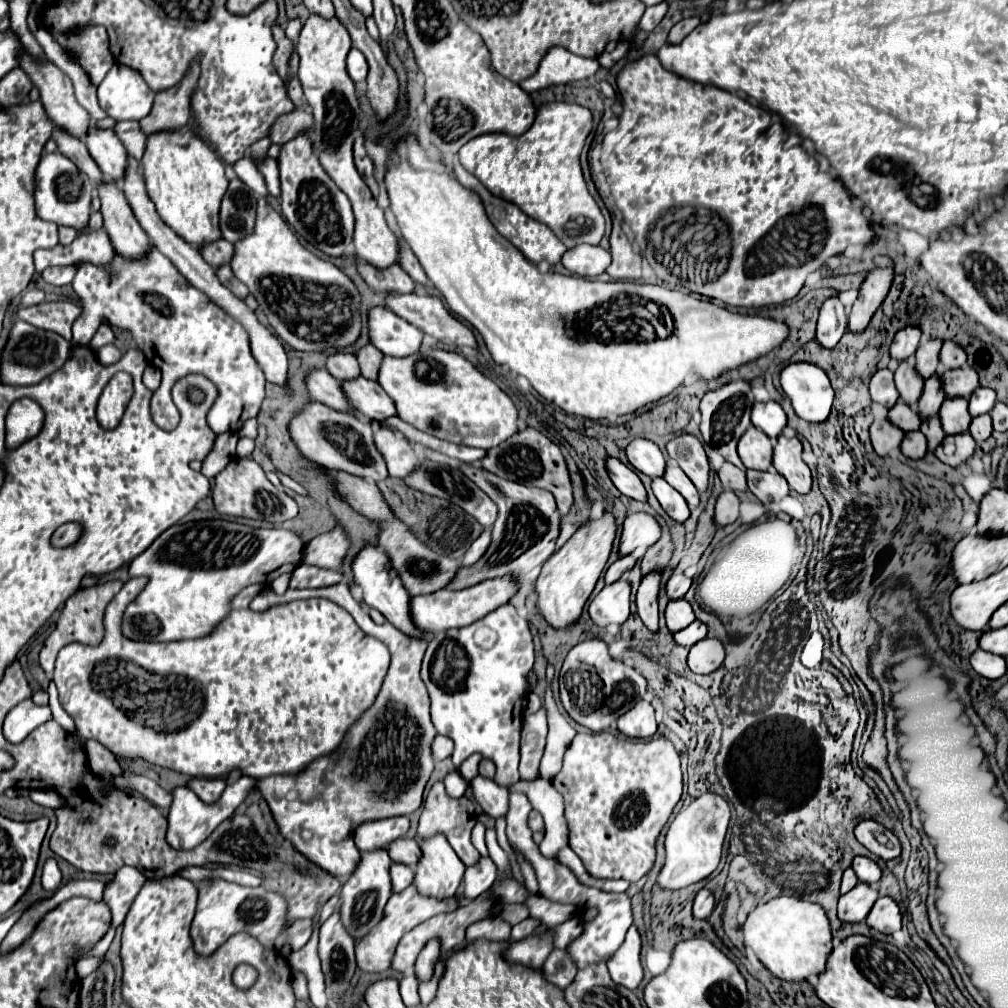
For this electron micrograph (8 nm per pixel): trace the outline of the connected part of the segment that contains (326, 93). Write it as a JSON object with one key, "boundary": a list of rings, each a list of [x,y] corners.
{"boundary":[[[309,16],[299,42],[297,42],[297,54],[301,58],[299,62],[299,80],[303,84],[305,100],[311,106],[311,114],[315,118],[313,128],[313,148],[319,152],[321,166],[325,172],[333,178],[333,182],[349,196],[355,212],[355,252],[361,260],[373,264],[375,268],[389,268],[399,262],[399,238],[391,232],[391,228],[385,222],[385,212],[377,206],[375,198],[371,196],[371,190],[359,176],[355,164],[353,164],[353,132],[359,126],[359,120],[363,116],[359,108],[359,100],[355,96],[355,84],[347,76],[345,70],[345,58],[351,50],[351,38],[347,28],[339,22],[337,16],[323,18],[323,16]]]}

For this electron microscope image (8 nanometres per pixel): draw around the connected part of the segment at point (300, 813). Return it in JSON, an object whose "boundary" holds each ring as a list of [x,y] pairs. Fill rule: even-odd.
{"boundary":[[[345,582],[311,590],[287,590],[283,596],[275,594],[273,590],[265,590],[253,600],[253,610],[265,612],[271,606],[315,596],[337,602],[351,612],[363,632],[385,642],[391,652],[391,668],[375,706],[361,716],[357,724],[353,724],[335,758],[325,756],[325,760],[315,760],[309,768],[305,768],[305,772],[301,772],[301,776],[269,776],[259,780],[257,788],[271,808],[279,834],[321,870],[337,878],[347,878],[361,856],[351,840],[353,828],[365,820],[413,814],[423,802],[423,790],[433,772],[429,744],[437,734],[429,716],[429,692],[421,680],[421,662],[427,642],[405,636],[389,622],[377,626],[351,596]],[[329,768],[345,768],[345,774]]]}

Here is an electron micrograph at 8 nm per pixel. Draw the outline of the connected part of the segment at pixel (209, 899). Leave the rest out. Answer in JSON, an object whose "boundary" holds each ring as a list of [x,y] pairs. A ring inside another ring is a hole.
{"boundary":[[[201,880],[199,882],[199,902],[193,918],[190,936],[195,942],[195,950],[203,956],[213,954],[229,936],[237,932],[249,932],[255,936],[261,944],[267,948],[279,950],[283,942],[289,942],[292,950],[299,950],[305,946],[311,938],[311,920],[295,920],[289,928],[285,928],[287,922],[287,904],[285,900],[265,890],[263,886],[251,888],[251,886],[239,886],[227,880]]]}

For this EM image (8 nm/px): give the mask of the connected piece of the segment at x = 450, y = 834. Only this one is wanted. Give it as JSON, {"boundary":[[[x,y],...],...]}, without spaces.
{"boundary":[[[435,782],[427,794],[425,804],[423,804],[423,814],[419,820],[419,838],[433,836],[437,832],[445,832],[449,844],[453,846],[457,856],[463,860],[463,864],[473,866],[479,860],[479,852],[471,844],[471,828],[475,826],[475,822],[477,822],[477,816],[475,816],[473,804],[467,798],[449,798],[443,782]]]}

